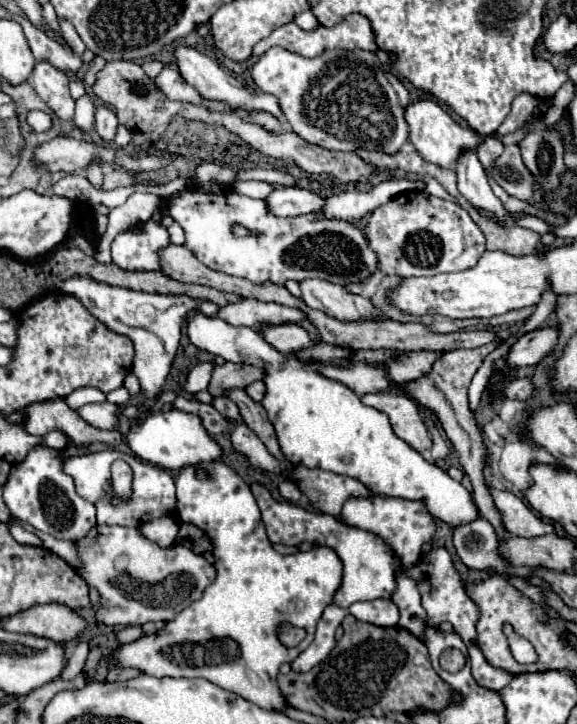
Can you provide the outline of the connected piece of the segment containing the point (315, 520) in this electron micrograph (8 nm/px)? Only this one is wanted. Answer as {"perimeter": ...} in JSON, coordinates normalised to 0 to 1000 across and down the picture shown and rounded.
{"perimeter":[[[437,667],[437,684],[451,700],[454,720],[461,722],[461,736],[468,750],[489,753],[520,753],[523,747],[544,750],[551,756],[572,756],[586,764],[593,775],[593,805],[579,819],[579,836],[607,838],[617,830],[645,830],[645,827],[676,827],[686,814],[686,786],[693,775],[679,767],[676,756],[652,739],[627,733],[620,728],[603,728],[589,717],[555,709],[555,706],[530,706],[496,692],[478,692],[468,678],[451,670]]]}

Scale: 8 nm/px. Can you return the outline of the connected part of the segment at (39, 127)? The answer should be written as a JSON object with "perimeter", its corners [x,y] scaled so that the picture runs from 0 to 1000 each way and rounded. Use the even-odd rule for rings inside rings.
{"perimeter":[[[73,153],[61,155],[59,162],[50,162],[49,157],[47,169],[62,182],[73,182],[90,175],[90,166],[87,159]]]}

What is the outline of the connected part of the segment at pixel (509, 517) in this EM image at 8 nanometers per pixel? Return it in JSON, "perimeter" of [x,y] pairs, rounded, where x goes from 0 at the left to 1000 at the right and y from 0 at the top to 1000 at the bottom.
{"perimeter":[[[839,645],[839,656],[842,656],[842,670],[849,675],[849,684],[856,689],[860,703],[867,706],[870,714],[870,728],[894,742],[932,742],[932,739],[950,739],[960,733],[960,728],[953,722],[943,722],[936,714],[929,714],[919,700],[894,686],[884,678],[867,678],[849,667],[849,653],[846,645]]]}

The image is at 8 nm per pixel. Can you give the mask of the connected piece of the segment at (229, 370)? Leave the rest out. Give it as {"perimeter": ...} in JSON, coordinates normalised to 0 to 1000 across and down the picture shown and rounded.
{"perimeter":[[[388,501],[388,504],[371,504],[374,510],[367,512],[364,523],[364,537],[371,548],[392,548],[395,540],[402,537],[426,537],[437,526],[447,526],[458,521],[458,512],[437,504],[419,504],[419,501]]]}

